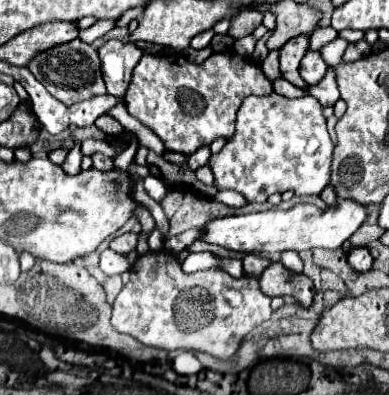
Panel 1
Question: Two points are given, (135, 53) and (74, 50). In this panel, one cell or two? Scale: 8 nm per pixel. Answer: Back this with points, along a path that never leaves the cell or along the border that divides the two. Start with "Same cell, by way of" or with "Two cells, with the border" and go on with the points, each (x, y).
Two cells, with the border (97, 45), (98, 54), (101, 62), (102, 76), (106, 83), (107, 94)

